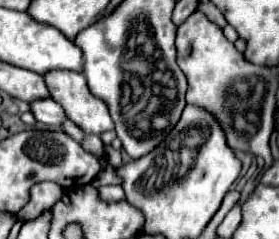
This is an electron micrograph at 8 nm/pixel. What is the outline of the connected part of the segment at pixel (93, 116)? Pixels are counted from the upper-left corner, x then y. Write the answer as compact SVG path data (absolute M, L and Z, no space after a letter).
M50 70L44 74L44 82L52 100L56 100L66 116L84 132L102 134L114 128L108 106L88 92L88 84L80 72Z

